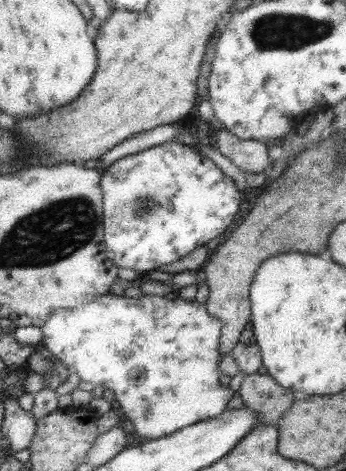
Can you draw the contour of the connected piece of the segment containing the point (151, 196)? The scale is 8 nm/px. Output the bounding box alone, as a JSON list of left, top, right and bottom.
[101,141,240,274]

